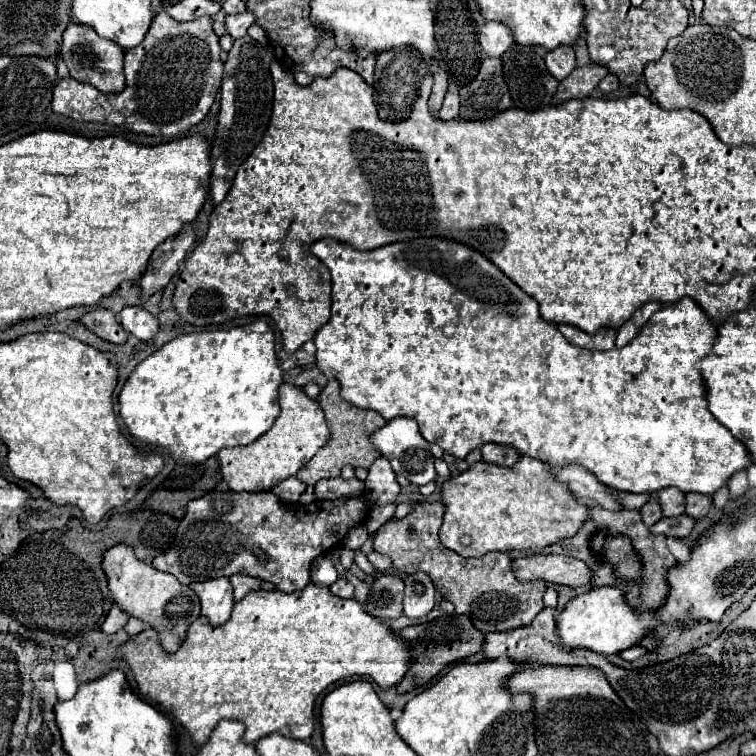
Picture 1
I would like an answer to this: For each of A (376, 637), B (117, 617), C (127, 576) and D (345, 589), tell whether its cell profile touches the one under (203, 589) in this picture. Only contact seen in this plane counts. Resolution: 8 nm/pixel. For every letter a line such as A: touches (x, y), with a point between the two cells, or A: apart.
A: touches (219, 624)
B: apart
C: touches (193, 591)
D: apart

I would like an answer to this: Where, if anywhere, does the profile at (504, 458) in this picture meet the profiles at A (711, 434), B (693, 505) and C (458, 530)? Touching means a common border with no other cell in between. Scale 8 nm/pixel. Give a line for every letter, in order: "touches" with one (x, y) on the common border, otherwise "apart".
A: touches (502, 444)
B: apart
C: touches (501, 465)

